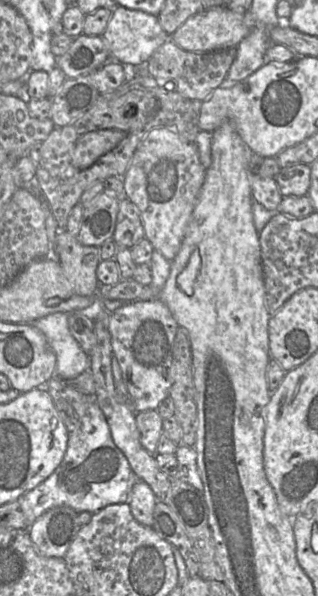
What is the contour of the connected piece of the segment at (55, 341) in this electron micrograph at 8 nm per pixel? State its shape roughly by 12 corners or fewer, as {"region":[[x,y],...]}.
{"region":[[68,315],[30,323],[47,338],[64,380],[90,369],[90,357],[69,331]]}

